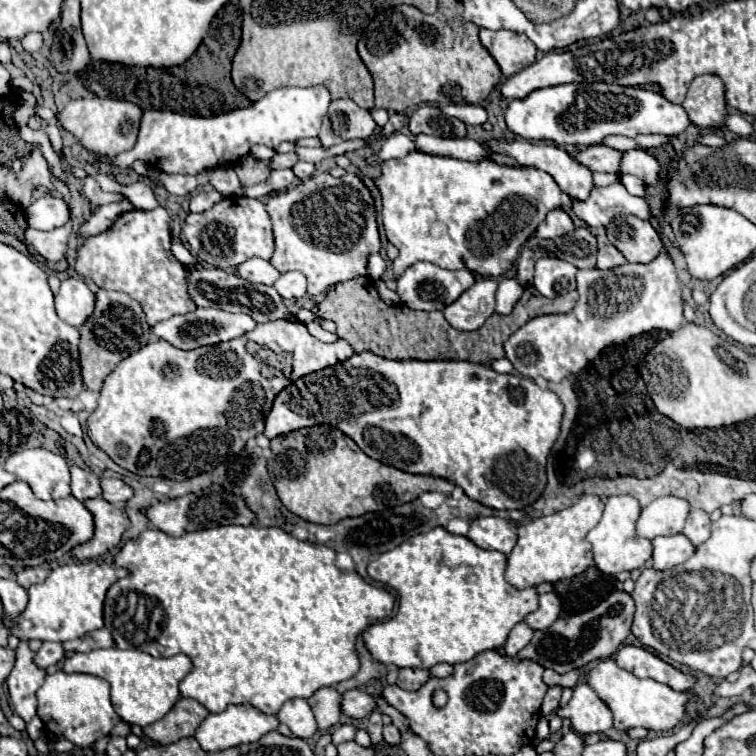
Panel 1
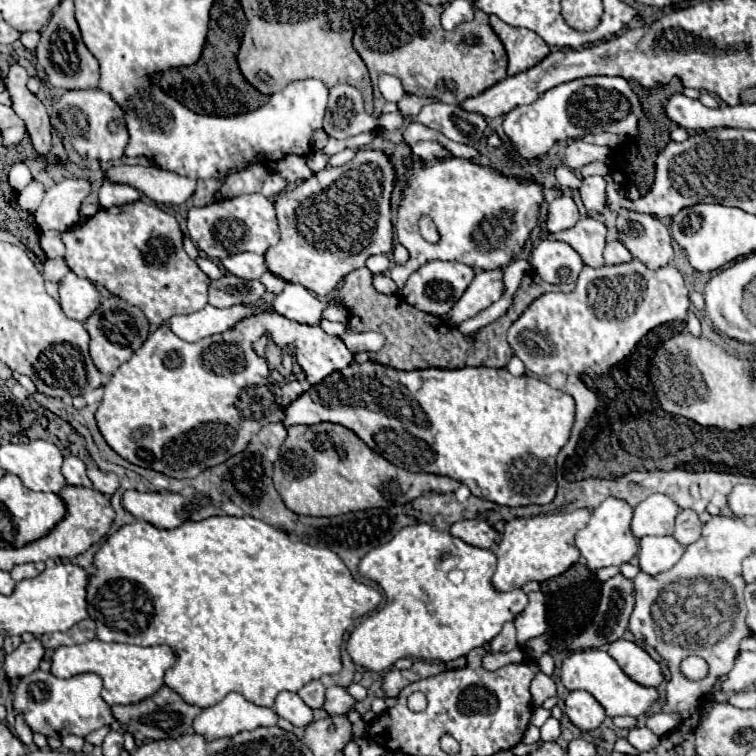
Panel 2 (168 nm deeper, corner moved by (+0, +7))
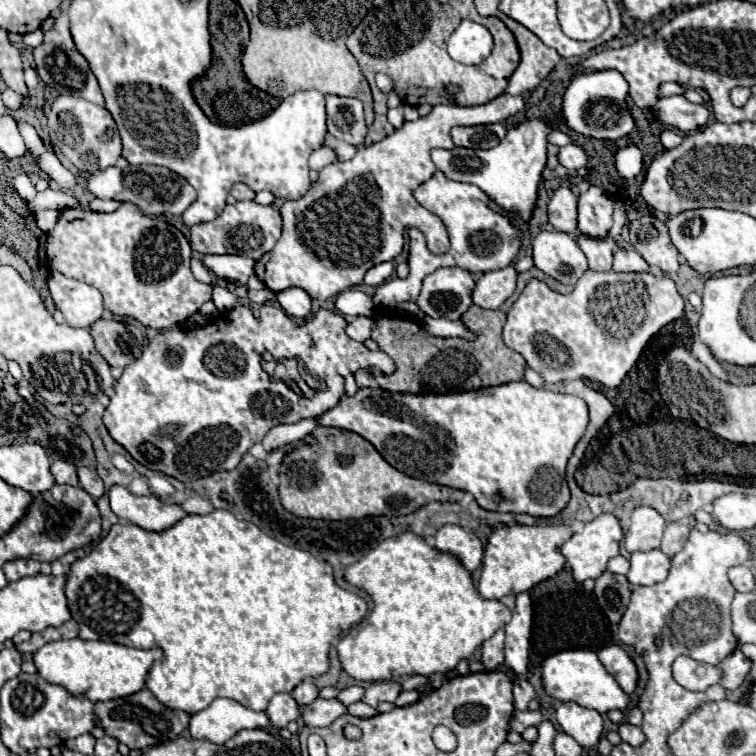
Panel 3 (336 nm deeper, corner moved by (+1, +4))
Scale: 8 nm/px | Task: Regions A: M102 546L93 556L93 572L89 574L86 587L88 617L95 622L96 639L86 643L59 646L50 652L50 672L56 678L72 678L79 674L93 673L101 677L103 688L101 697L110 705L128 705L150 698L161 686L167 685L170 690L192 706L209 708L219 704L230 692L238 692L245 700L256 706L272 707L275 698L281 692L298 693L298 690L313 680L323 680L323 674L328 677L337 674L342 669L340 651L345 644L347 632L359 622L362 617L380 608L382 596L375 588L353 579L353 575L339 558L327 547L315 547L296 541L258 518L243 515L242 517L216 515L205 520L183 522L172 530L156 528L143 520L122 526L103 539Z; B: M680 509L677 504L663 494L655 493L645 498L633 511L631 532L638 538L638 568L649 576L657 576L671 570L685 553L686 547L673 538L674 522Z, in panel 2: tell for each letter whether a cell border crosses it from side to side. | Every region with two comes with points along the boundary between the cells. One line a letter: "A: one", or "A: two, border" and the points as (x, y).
A: two, border (96, 639), (142, 646), (165, 644), (174, 653), (175, 659), (164, 672), (164, 684)
B: two, border (671, 535), (645, 535), (638, 539)

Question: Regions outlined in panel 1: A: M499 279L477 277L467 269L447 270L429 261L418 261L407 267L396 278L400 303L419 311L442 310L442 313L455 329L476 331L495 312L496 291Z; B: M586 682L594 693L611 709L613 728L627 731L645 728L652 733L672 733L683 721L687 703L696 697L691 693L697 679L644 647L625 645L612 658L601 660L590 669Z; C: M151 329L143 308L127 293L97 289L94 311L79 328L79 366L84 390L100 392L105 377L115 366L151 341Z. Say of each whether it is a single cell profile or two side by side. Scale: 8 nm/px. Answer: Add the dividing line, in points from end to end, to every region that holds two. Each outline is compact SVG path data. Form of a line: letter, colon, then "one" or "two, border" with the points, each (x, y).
A: two, border (477, 277), (472, 284), (442, 310)
B: two, border (613, 657), (622, 668), (640, 678), (648, 677), (658, 680), (674, 690), (688, 690)
C: one

